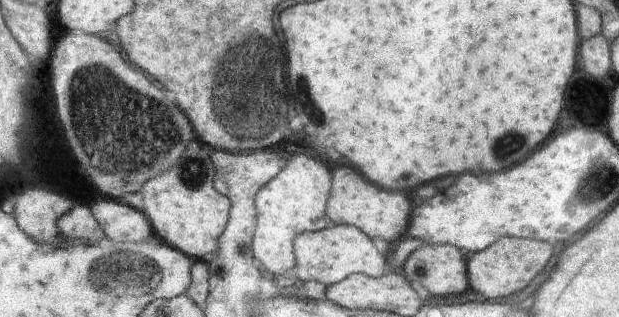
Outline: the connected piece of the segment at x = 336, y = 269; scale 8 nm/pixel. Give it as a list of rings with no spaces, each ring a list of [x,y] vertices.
[[[334,224],[318,233],[301,233],[296,237],[295,253],[297,265],[292,273],[297,274],[301,285],[307,281],[317,281],[328,286],[344,280],[353,273],[366,274],[373,278],[384,277],[388,273],[384,257],[374,247],[374,243],[366,237],[363,230],[351,225]]]

